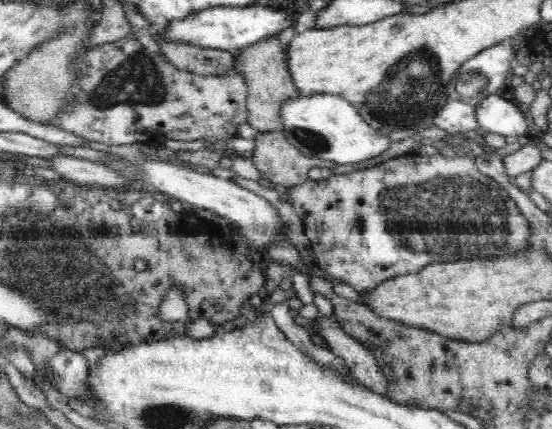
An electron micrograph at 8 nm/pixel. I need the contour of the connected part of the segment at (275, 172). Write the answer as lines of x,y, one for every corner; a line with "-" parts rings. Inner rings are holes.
257,131
252,160
262,178
285,187
308,182
311,168
335,168
338,163
323,158
307,158
289,144
281,132

